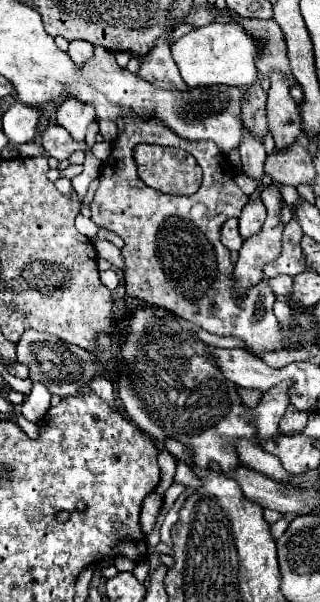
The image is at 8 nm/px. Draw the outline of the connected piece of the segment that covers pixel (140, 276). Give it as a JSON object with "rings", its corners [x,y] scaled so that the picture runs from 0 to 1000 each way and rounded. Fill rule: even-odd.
{"rings":[[[394,198],[394,214],[350,238],[350,254],[319,277],[313,311],[281,341],[288,367],[356,384],[388,400],[375,417],[400,490],[525,513],[563,530],[581,530],[681,560],[738,560],[763,566],[769,580],[794,593],[819,593],[838,583],[925,580],[856,527],[850,510],[863,490],[831,460],[788,473],[769,490],[738,487],[738,467],[725,457],[731,437],[719,430],[719,417],[688,404],[688,377],[713,360],[750,360],[756,344],[775,337],[775,324],[750,317],[725,291],[731,281],[663,234],[581,234],[488,198]],[[425,238],[538,241],[600,254],[638,281],[619,321],[600,327],[538,327],[469,314],[425,287],[413,261]]]}

